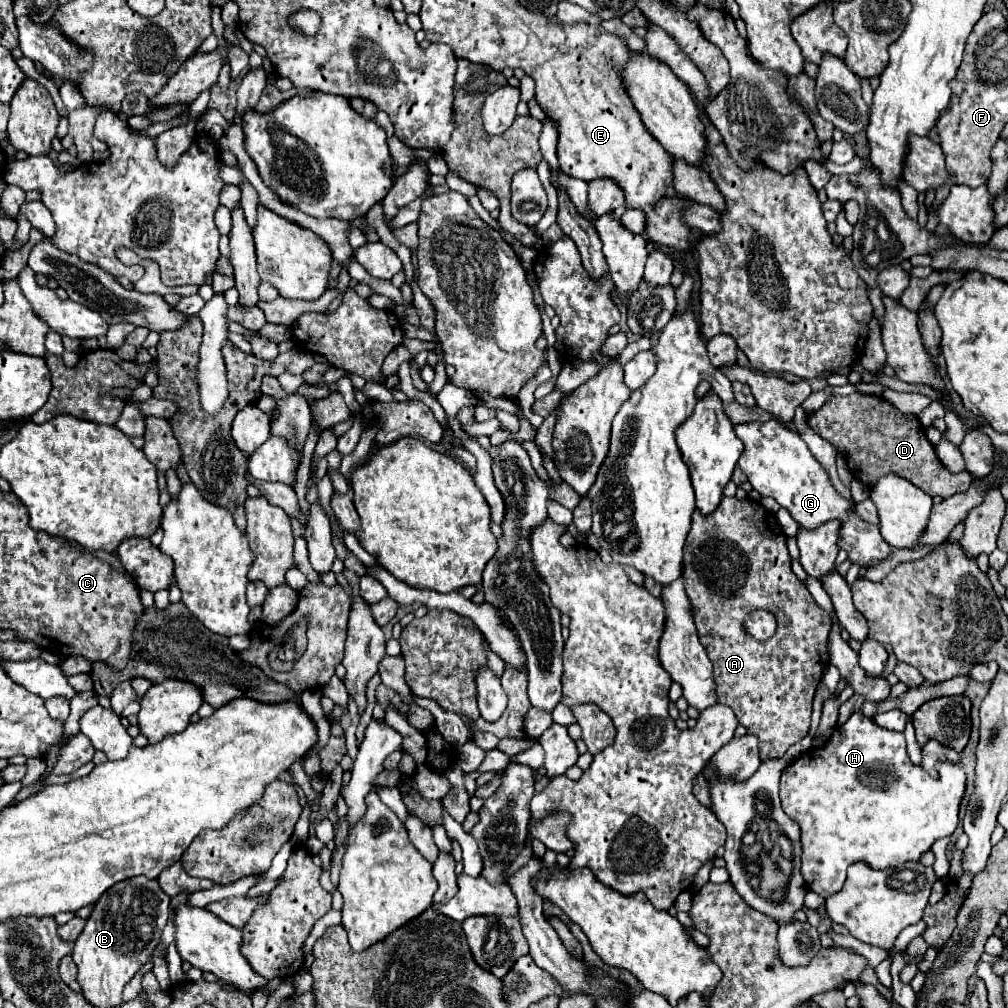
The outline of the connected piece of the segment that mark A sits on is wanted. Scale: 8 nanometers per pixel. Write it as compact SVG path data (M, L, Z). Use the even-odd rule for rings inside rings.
M722 498L720 506L708 514L708 516L702 516L700 510L696 508L694 514L692 514L692 528L690 528L690 534L686 538L686 546L684 546L684 570L682 570L682 578L684 578L684 590L686 590L686 596L690 600L690 606L692 606L692 612L694 612L694 624L696 624L696 630L698 630L698 638L700 638L700 644L706 648L708 652L708 658L712 660L714 664L714 682L716 682L716 696L718 696L718 702L720 704L726 704L734 710L738 722L750 732L750 734L756 734L758 740L760 740L760 758L762 760L770 760L770 758L782 758L784 752L796 744L798 740L802 740L806 734L808 734L808 728L810 728L810 714L812 714L812 698L814 698L814 692L822 680L822 674L826 672L828 668L828 632L830 632L830 614L826 610L822 610L812 594L808 592L806 584L802 584L792 568L790 568L790 556L788 556L788 548L786 548L786 534L782 532L778 520L776 520L776 514L772 512L766 512L766 508L760 504L760 502L754 502L750 498L744 498L744 500L738 500L738 498ZM756 608L764 608L768 612L772 612L778 620L778 630L772 638L764 640L764 642L758 642L754 638L750 638L744 630L742 630L742 622L744 618L756 610Z

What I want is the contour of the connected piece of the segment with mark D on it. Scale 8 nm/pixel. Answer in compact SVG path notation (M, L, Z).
M856 392L844 400L840 394L832 394L820 410L806 416L806 424L826 442L830 442L846 460L848 470L866 488L872 488L882 476L898 474L930 496L948 498L950 494L964 492L970 486L970 472L962 470L952 474L938 460L934 446L922 432L922 424L912 414L902 414L884 398Z

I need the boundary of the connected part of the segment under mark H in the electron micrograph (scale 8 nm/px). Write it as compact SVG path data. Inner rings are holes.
M856 710L842 726L834 728L832 742L804 752L780 778L780 798L784 812L798 822L802 830L802 876L808 890L828 898L836 894L846 880L846 868L854 862L866 862L874 870L900 868L904 862L918 862L932 844L950 836L958 826L958 806L964 796L966 774L960 764L940 762L940 778L922 778L922 768L910 764L902 732L880 728L872 718Z

